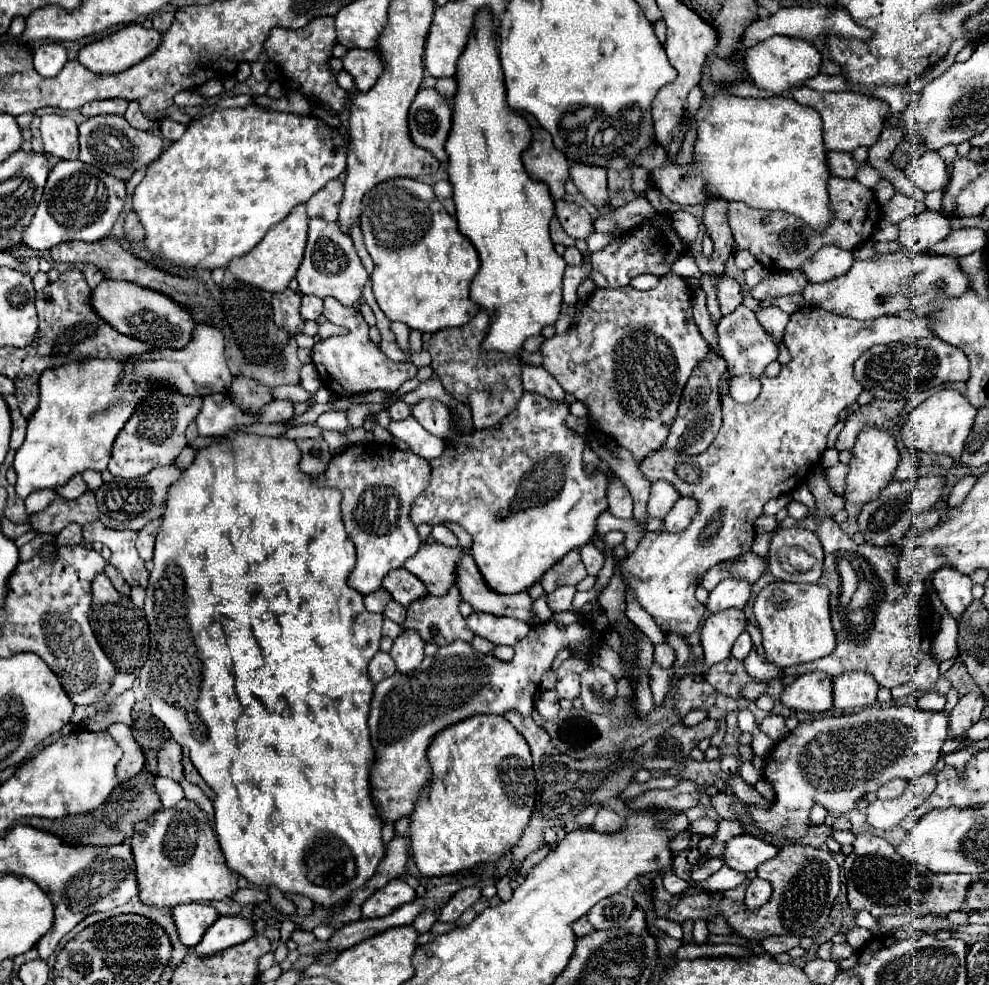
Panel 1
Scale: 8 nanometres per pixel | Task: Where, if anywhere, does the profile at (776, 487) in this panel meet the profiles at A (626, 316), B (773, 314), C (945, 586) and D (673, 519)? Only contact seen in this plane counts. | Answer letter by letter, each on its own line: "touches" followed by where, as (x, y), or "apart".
A: touches (650, 453)
B: touches (787, 324)
C: apart
D: touches (691, 518)

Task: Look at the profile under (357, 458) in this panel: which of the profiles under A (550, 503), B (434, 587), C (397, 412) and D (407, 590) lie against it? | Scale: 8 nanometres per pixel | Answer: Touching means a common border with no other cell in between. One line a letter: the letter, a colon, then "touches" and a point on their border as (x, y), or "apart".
A: touches (419, 494)
B: touches (412, 555)
C: apart
D: touches (388, 573)

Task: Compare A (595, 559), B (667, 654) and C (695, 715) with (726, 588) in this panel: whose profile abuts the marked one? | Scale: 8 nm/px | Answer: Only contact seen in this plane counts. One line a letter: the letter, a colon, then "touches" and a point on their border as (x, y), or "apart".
A: apart
B: apart
C: apart

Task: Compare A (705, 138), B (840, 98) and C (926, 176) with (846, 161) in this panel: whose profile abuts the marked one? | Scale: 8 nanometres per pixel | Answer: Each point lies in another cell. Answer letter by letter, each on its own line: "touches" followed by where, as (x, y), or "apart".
A: touches (827, 164)
B: touches (839, 151)
C: apart

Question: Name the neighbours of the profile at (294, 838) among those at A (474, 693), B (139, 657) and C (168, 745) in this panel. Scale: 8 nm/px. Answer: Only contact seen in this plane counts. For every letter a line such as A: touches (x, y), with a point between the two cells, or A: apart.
A: touches (372, 758)
B: touches (149, 640)
C: touches (177, 742)

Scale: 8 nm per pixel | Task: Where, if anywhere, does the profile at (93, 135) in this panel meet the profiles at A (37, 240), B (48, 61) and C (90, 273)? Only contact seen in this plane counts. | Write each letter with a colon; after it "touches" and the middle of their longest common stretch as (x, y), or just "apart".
A: touches (101, 170)
B: apart
C: apart

